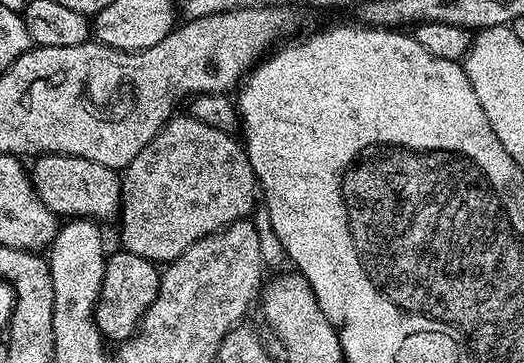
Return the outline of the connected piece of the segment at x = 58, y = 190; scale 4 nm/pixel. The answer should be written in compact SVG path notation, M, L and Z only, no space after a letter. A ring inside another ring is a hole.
M40 155L29 168L30 184L34 192L59 217L77 217L103 221L119 214L122 206L122 181L119 172L111 167L96 165L84 157L71 155Z

